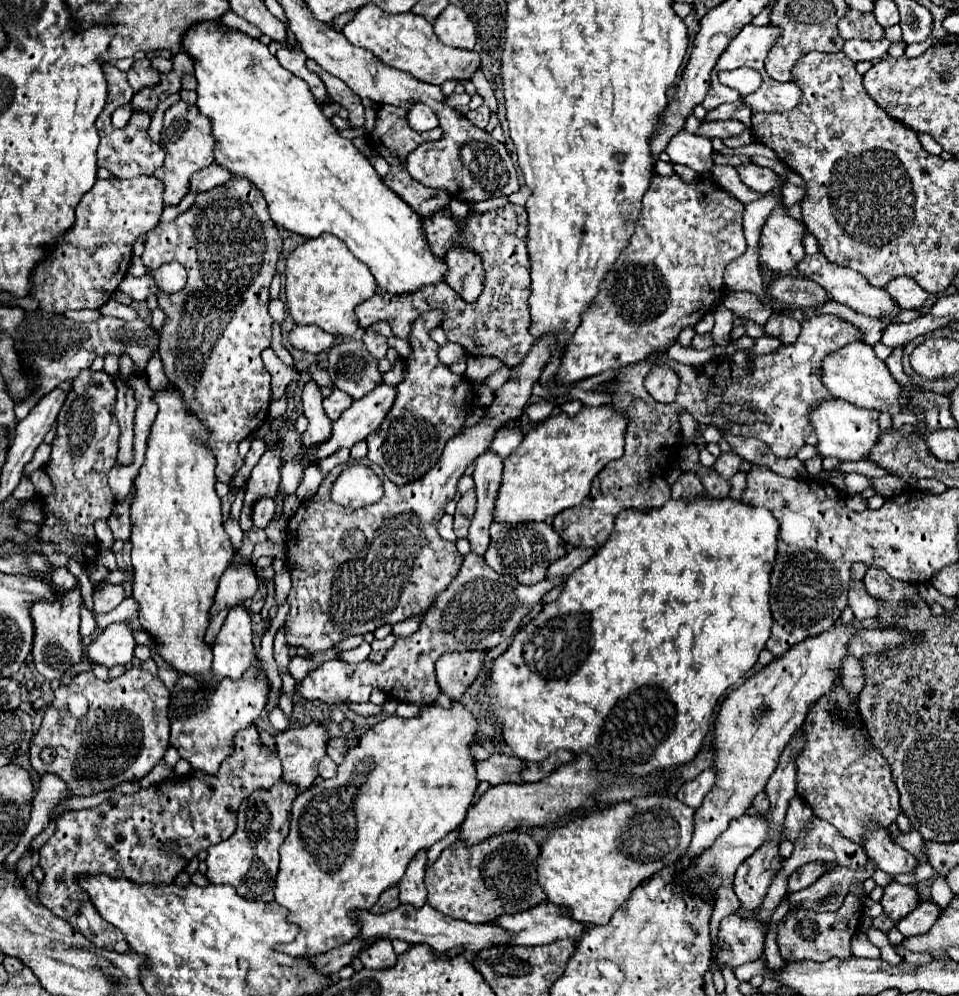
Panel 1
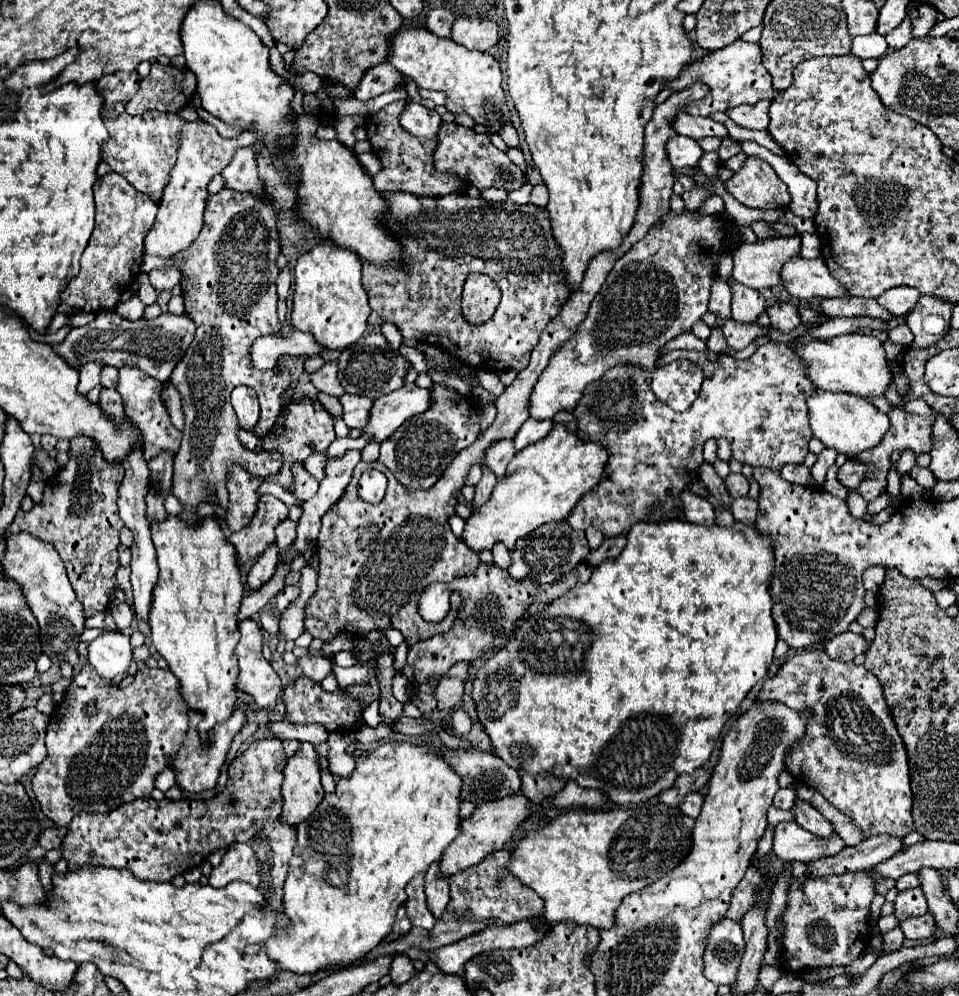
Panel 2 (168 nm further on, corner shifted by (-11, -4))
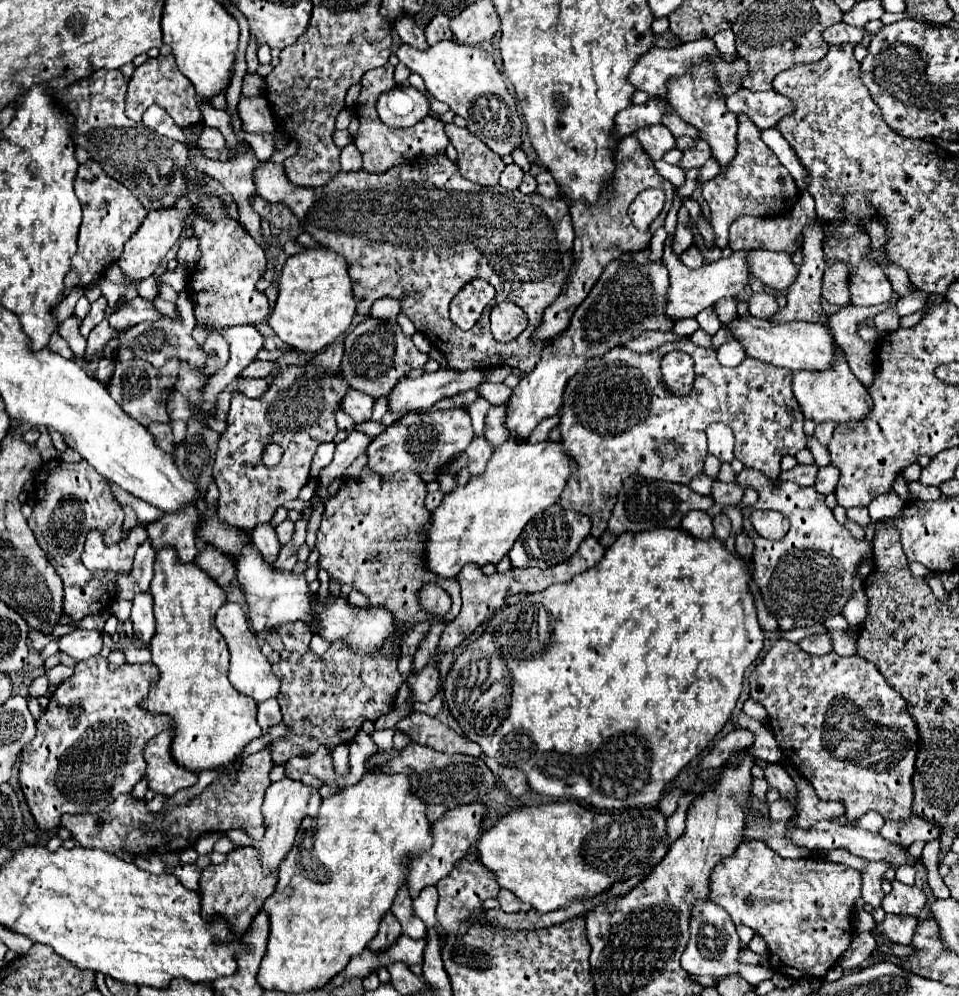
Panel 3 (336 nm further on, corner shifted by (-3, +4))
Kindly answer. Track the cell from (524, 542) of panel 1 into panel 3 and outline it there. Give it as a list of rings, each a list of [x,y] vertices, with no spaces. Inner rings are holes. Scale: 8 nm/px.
[[[551,505],[543,513],[535,515],[521,535],[517,537],[515,545],[509,551],[511,565],[513,567],[539,567],[539,569],[549,569],[555,567],[563,561],[567,561],[581,545],[581,541],[589,535],[591,521],[585,515],[579,515],[575,511],[565,511],[561,505]]]

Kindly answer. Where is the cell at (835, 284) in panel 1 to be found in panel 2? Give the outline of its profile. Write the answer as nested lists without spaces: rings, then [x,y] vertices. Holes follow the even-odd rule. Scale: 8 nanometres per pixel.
[[[793,257],[781,269],[781,283],[791,297],[843,297],[847,291],[831,277],[823,259]]]

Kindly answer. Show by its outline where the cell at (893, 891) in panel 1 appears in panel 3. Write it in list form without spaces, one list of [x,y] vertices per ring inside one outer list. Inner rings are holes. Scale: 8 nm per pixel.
[[[901,881],[891,883],[893,889],[889,895],[883,897],[881,907],[885,913],[895,913],[895,915],[919,915],[923,905],[925,905],[925,895],[921,889],[905,885]]]

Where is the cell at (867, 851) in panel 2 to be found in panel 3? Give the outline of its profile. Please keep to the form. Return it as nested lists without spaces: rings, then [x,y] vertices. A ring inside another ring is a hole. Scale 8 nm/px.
[[[911,815],[907,821],[885,821],[879,833],[883,839],[901,847],[909,847],[915,841],[931,841],[941,835],[935,825],[931,825],[929,821],[919,821],[919,817],[915,815]]]

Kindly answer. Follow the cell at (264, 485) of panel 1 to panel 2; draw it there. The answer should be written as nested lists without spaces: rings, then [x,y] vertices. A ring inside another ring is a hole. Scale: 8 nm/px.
[[[261,497],[253,521],[229,537],[229,543],[237,551],[237,563],[245,565],[247,561],[255,561],[275,541],[275,525],[285,521],[287,515],[289,509],[281,499]]]

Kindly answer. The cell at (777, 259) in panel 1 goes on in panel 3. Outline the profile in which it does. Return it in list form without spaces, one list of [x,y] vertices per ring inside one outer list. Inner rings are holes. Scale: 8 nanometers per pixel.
[[[668,236],[665,241],[663,259],[667,261],[667,269],[671,273],[671,289],[669,289],[669,301],[667,301],[667,315],[675,319],[695,317],[705,307],[717,303],[723,297],[735,297],[739,291],[743,291],[749,285],[751,271],[747,265],[747,255],[751,251],[733,251],[729,257],[721,257],[719,261],[709,263],[703,269],[691,269],[683,265],[679,255],[671,247],[673,237]]]

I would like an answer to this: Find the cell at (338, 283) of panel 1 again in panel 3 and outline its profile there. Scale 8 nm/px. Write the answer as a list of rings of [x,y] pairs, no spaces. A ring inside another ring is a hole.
[[[303,249],[297,255],[287,257],[279,277],[279,297],[269,325],[279,339],[297,351],[319,353],[343,333],[347,333],[355,317],[355,297],[345,257],[329,249]]]

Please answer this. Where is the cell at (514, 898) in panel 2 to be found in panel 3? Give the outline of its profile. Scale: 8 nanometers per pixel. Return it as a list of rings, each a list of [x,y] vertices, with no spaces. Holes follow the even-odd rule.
[[[501,889],[501,891],[499,891],[497,901],[499,901],[499,907],[501,907],[503,911],[507,911],[507,913],[519,913],[519,911],[529,911],[529,909],[531,909],[531,905],[519,901],[519,899],[515,897],[515,893],[509,893],[507,889]]]

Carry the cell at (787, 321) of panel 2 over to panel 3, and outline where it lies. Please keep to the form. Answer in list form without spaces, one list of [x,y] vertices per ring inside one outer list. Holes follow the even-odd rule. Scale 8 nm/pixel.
[[[753,293],[749,299],[749,313],[757,319],[769,319],[779,311],[779,305],[771,293]]]

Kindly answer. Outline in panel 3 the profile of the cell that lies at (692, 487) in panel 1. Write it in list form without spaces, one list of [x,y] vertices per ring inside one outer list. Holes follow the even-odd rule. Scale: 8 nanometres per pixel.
[[[689,511],[683,521],[681,527],[691,533],[693,537],[701,537],[707,539],[713,535],[713,525],[711,525],[711,517],[705,511]]]

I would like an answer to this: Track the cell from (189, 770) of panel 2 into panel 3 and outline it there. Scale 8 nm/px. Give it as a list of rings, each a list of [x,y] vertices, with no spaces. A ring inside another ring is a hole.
[[[173,727],[155,735],[145,749],[145,759],[147,759],[145,775],[149,779],[149,787],[155,793],[173,795],[179,789],[195,785],[199,777],[197,771],[189,771],[177,765],[177,761],[171,755],[171,743],[173,743]]]

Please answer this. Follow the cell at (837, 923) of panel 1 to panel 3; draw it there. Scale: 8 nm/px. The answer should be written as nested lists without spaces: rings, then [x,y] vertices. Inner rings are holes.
[[[743,841],[729,859],[715,867],[711,887],[711,901],[723,907],[735,925],[749,925],[765,939],[773,971],[793,979],[825,977],[853,939],[851,913],[855,899],[861,897],[861,873],[847,865],[821,859],[783,859],[763,841]]]

